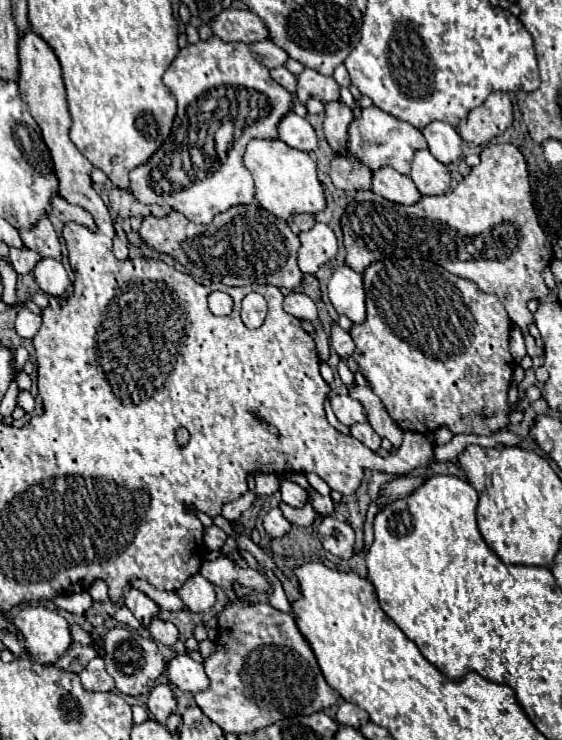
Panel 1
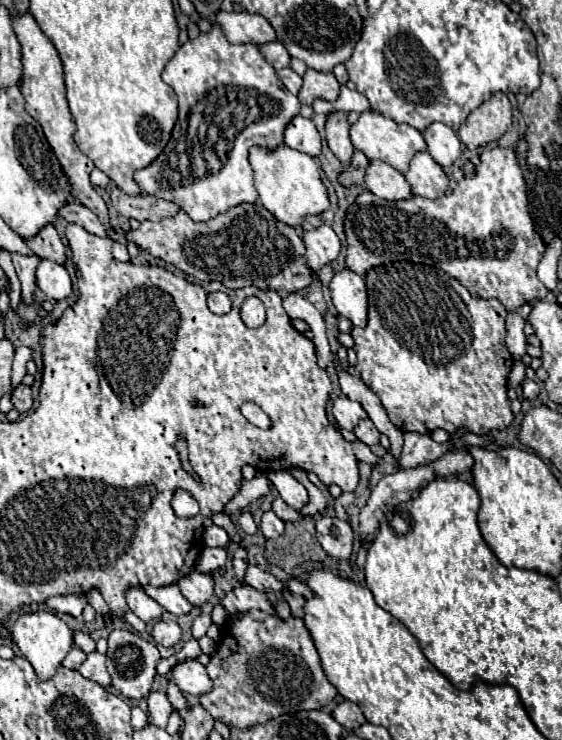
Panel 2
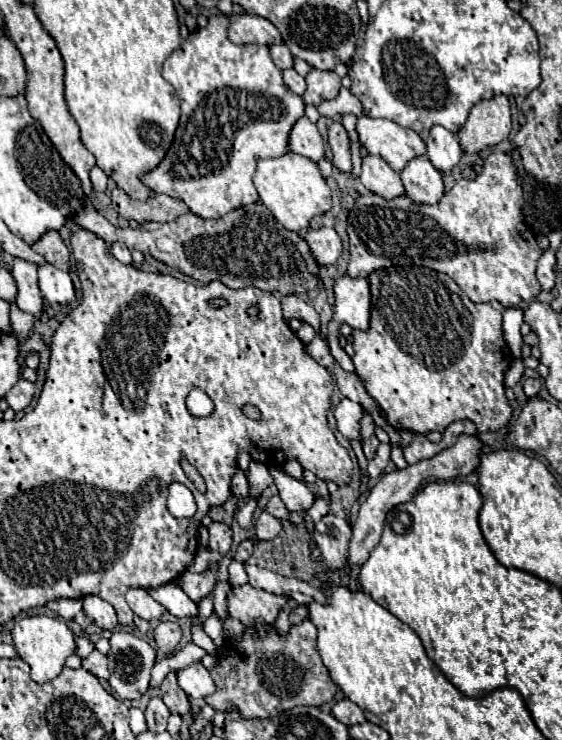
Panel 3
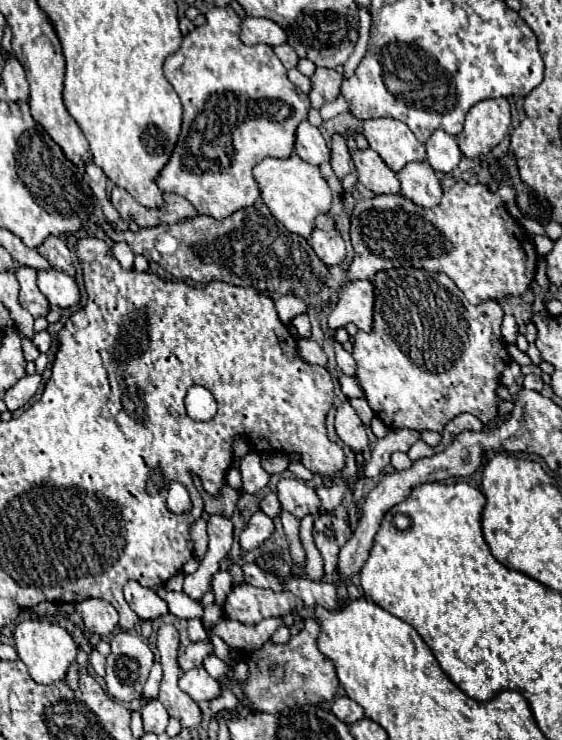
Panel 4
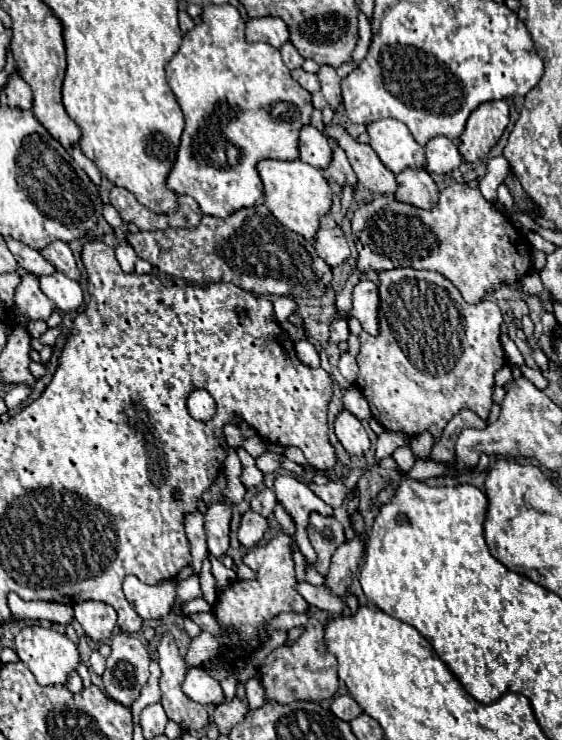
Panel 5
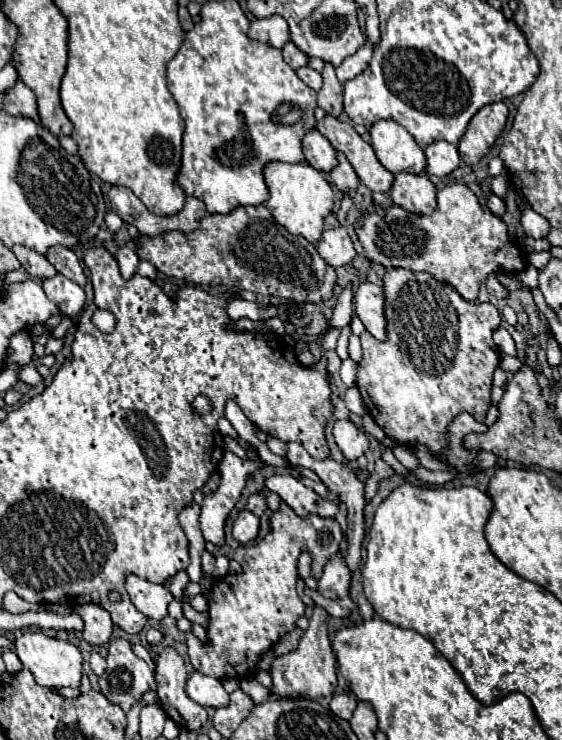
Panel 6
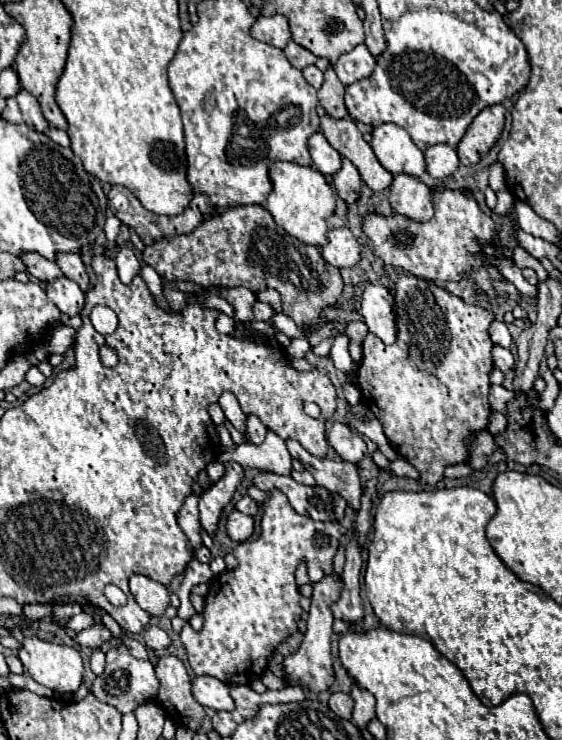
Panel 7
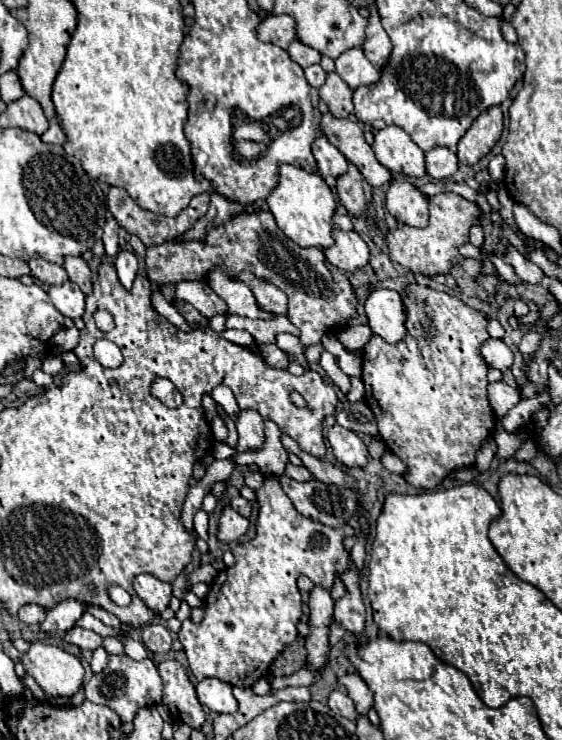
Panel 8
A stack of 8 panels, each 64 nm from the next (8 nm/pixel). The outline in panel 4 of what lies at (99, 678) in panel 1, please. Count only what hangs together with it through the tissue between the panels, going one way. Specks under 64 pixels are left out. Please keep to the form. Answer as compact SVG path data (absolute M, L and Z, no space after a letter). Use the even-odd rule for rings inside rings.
M96 648L90 654L90 666L98 676L106 676L106 656L102 656Z

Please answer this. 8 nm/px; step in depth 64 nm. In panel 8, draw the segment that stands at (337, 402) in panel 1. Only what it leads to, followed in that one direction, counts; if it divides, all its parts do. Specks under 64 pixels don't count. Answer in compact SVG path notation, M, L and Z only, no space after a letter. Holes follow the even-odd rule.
M334 424L328 428L328 442L338 462L344 464L346 468L356 468L356 466L364 468L366 466L368 448L356 432Z

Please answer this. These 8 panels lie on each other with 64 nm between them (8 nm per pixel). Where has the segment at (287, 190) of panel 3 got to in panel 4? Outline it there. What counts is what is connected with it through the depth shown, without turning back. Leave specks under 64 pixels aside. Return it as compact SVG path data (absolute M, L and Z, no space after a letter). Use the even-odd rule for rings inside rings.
M292 154L288 158L264 158L254 168L254 178L258 182L262 202L270 208L272 216L282 222L290 232L300 234L304 238L310 236L314 228L314 218L332 208L330 186L320 176L318 166L304 162L300 156Z

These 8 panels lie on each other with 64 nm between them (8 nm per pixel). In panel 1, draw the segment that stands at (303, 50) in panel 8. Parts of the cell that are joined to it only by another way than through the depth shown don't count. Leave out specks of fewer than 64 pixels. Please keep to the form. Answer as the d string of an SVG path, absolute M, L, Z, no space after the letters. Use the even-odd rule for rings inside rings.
M262 40L262 42L252 42L250 44L250 50L254 54L254 58L264 64L266 68L278 68L278 66L284 66L286 60L288 60L288 54L278 48L274 42L270 40Z

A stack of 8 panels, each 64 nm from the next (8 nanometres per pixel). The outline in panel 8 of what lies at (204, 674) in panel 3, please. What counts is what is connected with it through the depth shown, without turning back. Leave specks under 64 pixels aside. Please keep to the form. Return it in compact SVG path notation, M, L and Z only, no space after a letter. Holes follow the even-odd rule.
M204 678L196 684L196 694L200 704L208 706L218 714L232 714L238 710L238 702L232 696L232 686L218 678Z

